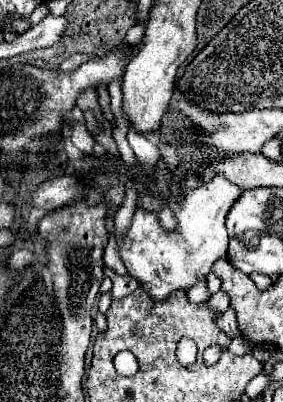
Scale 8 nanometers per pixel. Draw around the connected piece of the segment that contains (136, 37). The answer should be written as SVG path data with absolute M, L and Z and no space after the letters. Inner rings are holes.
M140 22L140 24L136 24L134 28L130 28L130 30L128 30L128 34L126 34L126 38L124 38L124 42L126 42L126 44L130 44L132 48L138 48L138 46L140 46L140 42L142 42L144 28L146 28L146 22Z

